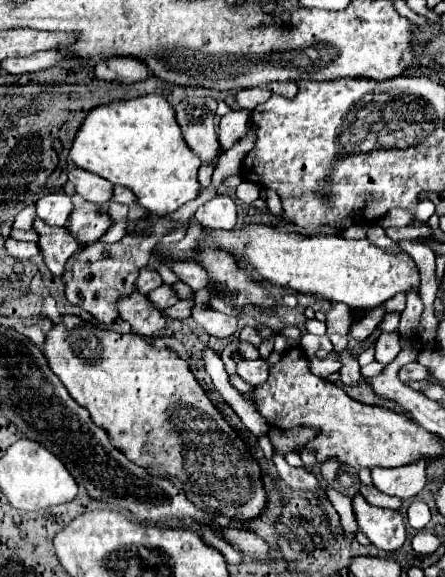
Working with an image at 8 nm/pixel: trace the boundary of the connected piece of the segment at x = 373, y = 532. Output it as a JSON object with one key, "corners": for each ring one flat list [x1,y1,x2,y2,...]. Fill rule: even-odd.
{"corners":[[362,493,352,497,352,505,360,531,370,539,374,547,384,551,396,551,402,547,406,539,406,527,398,511,374,507,364,499]]}

